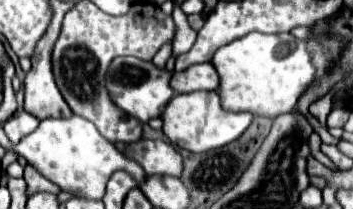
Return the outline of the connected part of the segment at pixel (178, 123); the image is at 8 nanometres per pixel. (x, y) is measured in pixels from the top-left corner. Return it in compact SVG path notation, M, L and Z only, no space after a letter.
M194 91L186 95L174 95L170 105L162 111L162 131L172 145L182 147L192 153L204 153L210 149L224 147L236 141L252 123L252 113L232 113L220 107L220 97L216 91Z

